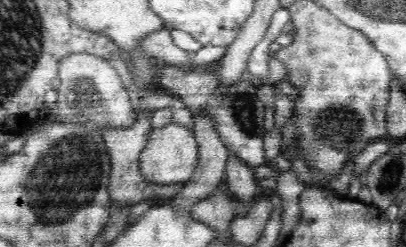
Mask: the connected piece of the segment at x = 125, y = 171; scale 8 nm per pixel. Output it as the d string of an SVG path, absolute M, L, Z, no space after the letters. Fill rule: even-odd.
M135 108L135 121L131 127L127 129L101 127L98 130L101 133L108 157L110 158L110 176L109 176L109 197L111 209L125 209L129 205L135 205L143 199L149 197L161 196L172 198L182 188L184 183L171 183L169 185L159 185L148 182L140 172L140 153L145 147L148 134L152 131L150 117L152 115L151 109ZM140 111L146 111L144 114L139 114Z

